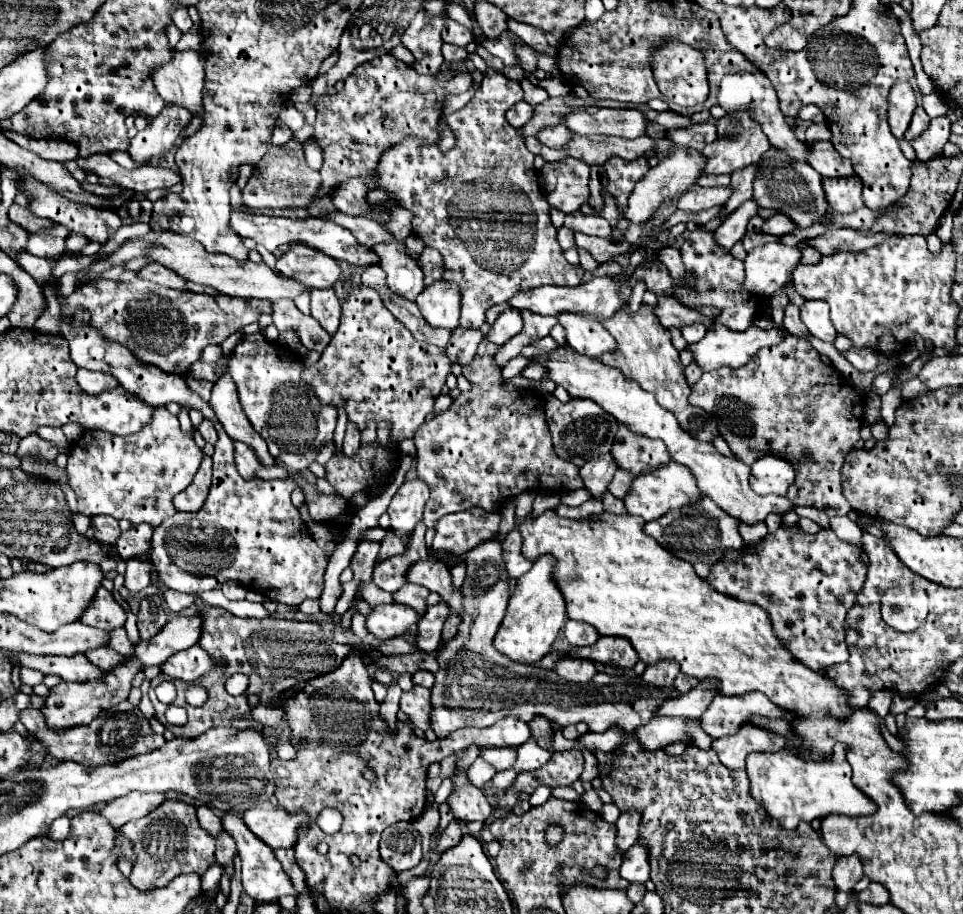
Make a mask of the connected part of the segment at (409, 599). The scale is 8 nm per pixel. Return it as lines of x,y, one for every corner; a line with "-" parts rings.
405,583
399,591
393,593
395,603
403,603
411,609
415,609
419,615
423,615
427,611
427,597
429,597
429,589
423,589
421,585
411,585

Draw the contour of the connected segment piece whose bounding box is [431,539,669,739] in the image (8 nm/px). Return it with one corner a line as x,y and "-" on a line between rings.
493,539
477,545
471,549
471,553
465,553
465,563
467,579
461,587
465,595
465,615
461,617
463,623
459,633
445,643
441,655
437,657
439,671
435,673
435,685
431,693
431,729
439,739
467,725
489,727
505,715
515,715
521,721
531,721
533,715
543,715
561,727
583,721
589,731
599,733
607,731
611,725
633,731
635,727
647,725
661,701
669,697
663,689
643,683
643,679
633,671
625,671
617,677
597,673
591,683
571,683
563,681
555,671
515,663
509,657
503,657
491,645
503,621
511,589
511,579
503,569
501,545

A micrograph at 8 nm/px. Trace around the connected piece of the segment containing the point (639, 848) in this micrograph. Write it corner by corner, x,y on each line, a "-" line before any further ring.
637,841
625,855
621,865
621,877
631,883
645,883
649,879
649,861
647,861
647,847

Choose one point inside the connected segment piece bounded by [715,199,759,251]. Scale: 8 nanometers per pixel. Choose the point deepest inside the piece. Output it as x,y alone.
735,226

